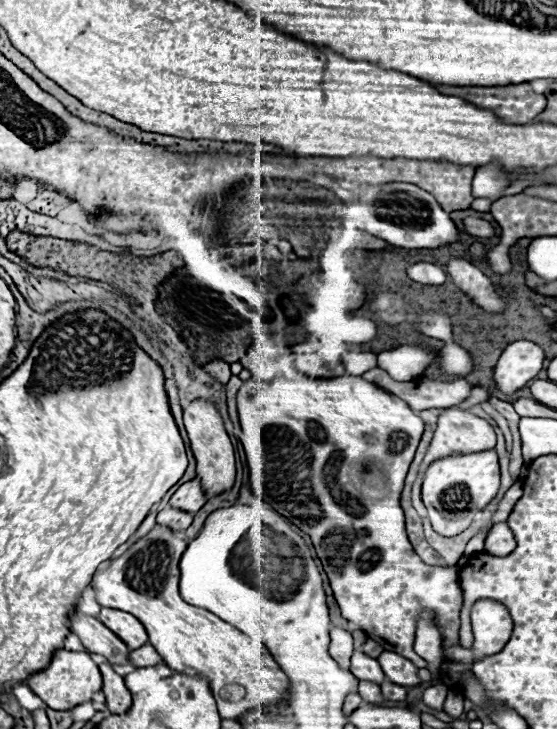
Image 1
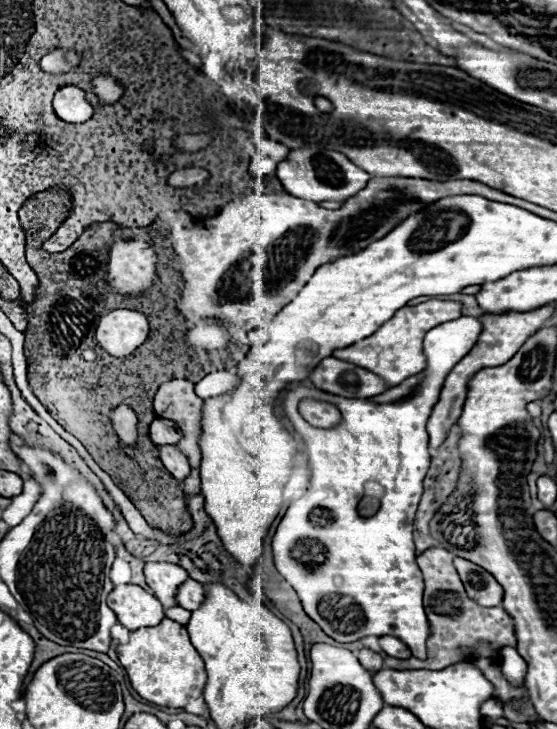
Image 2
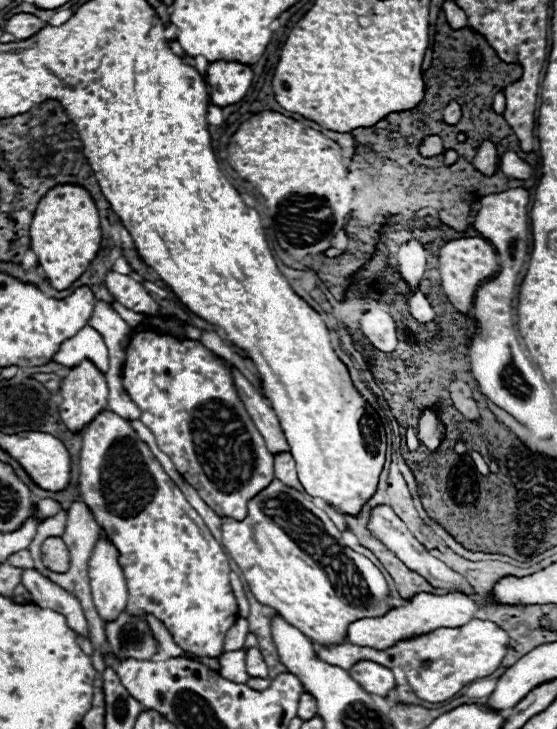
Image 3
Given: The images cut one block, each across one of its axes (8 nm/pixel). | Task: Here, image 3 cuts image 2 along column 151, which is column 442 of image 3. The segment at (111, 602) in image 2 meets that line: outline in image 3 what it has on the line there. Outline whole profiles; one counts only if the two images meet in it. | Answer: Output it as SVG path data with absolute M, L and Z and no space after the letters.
M418 592L412 598L408 598L404 606L394 608L380 618L362 618L348 624L346 642L358 644L358 646L372 646L374 650L386 650L398 644L400 640L410 640L442 626L462 626L472 620L478 608L480 608L480 600L466 596L464 592L448 592L448 594Z

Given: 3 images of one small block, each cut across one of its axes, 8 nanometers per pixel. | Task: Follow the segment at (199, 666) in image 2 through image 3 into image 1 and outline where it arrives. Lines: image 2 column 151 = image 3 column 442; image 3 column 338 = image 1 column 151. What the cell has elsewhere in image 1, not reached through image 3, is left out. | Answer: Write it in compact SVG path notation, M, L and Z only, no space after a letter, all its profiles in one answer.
M146 644L138 650L132 650L130 654L130 664L136 668L146 668L146 666L156 666L162 662L162 656L156 652L152 644Z

